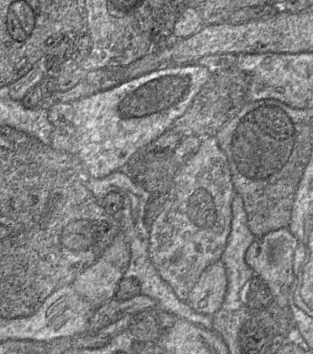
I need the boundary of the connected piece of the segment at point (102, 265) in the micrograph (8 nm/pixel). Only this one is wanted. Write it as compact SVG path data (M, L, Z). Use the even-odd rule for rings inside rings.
M122 232L117 234L99 259L77 275L71 286L92 308L115 298L130 261L130 248Z

